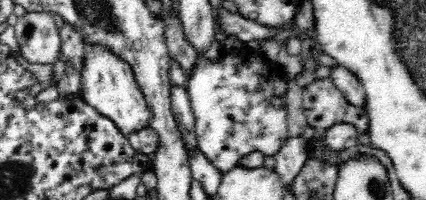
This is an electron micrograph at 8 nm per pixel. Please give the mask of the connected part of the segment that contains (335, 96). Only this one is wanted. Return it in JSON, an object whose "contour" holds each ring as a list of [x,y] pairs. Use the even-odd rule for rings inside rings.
{"contour":[[[330,77],[316,78],[310,84],[301,86],[300,90],[302,91],[302,110],[306,117],[306,124],[314,131],[313,140],[316,141],[316,143],[322,144],[322,150],[324,152],[339,153],[329,148],[329,145],[326,143],[326,134],[330,131],[332,126],[349,124],[356,129],[358,136],[368,135],[369,118],[367,112],[365,109],[350,104],[348,99],[342,94],[342,91],[336,87],[336,83],[334,83]]]}

